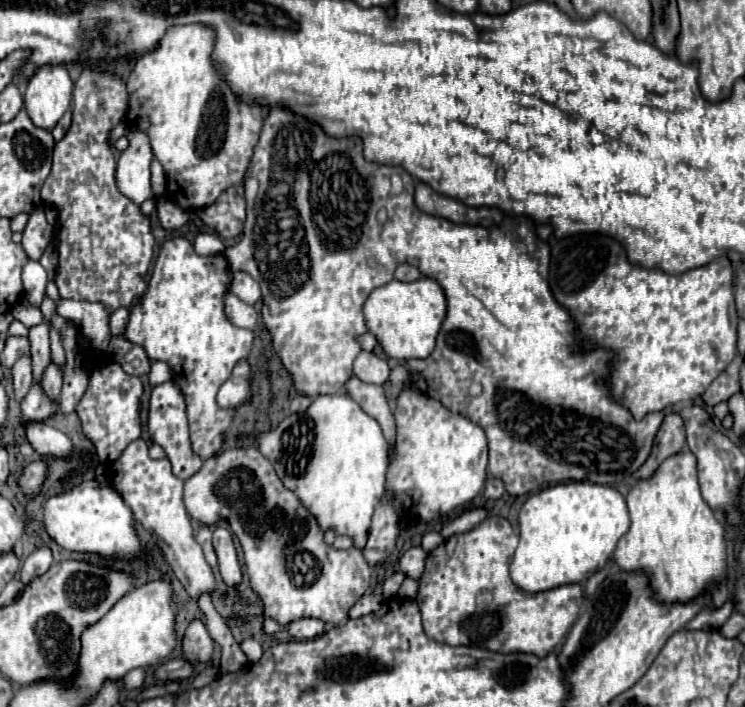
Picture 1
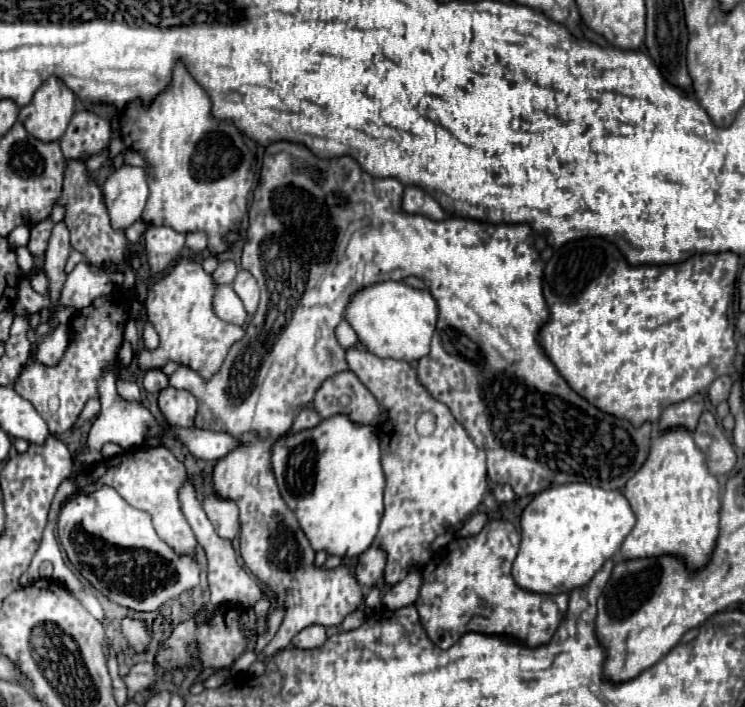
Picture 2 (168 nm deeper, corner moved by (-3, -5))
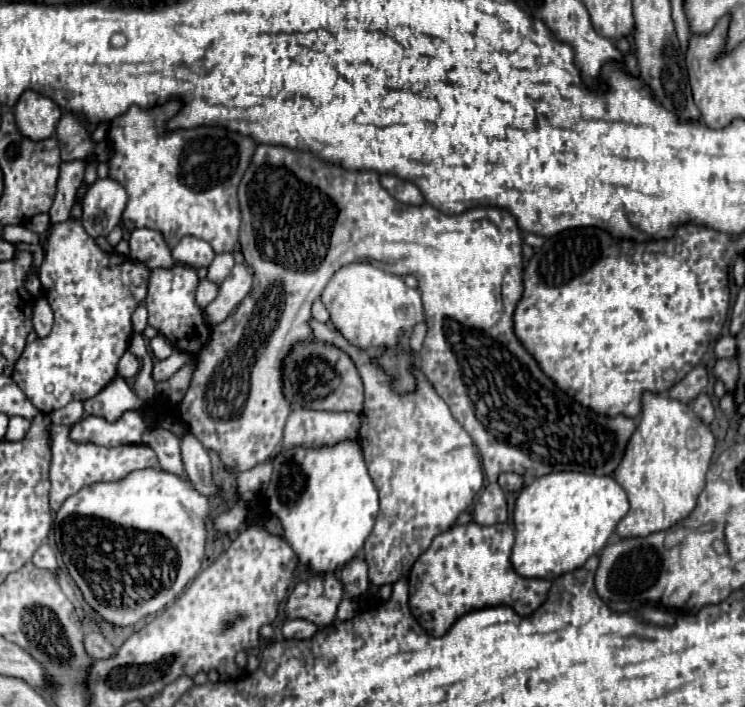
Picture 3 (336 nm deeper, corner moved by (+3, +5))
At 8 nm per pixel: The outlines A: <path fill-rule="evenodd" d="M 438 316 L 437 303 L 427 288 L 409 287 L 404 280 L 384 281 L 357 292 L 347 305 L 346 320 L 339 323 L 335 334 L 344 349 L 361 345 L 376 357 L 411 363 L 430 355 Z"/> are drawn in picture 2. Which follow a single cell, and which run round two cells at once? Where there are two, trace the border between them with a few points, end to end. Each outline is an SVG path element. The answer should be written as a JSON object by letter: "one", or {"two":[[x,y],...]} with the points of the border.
{"A":{"two":[[346,319],[358,337],[360,344]]}}

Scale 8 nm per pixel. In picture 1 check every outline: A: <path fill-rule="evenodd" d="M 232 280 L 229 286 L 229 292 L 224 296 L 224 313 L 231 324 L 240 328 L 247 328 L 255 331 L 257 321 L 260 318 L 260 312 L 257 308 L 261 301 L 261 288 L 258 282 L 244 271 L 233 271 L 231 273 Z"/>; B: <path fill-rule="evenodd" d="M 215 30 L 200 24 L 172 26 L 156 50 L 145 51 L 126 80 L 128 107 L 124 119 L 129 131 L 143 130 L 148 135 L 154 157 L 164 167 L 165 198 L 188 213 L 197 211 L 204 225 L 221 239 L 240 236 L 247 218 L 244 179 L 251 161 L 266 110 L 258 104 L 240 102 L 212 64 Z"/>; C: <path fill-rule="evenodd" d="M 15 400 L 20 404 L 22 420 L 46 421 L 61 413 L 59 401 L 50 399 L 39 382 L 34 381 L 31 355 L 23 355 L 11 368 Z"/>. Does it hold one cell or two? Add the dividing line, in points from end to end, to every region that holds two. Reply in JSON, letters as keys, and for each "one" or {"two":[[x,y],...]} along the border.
{"A":{"two":[[229,292],[231,291],[241,301],[256,306]]},"B":{"two":[[243,187],[241,185],[228,187],[210,205],[202,207],[197,211]]},"C":{"two":[[33,380],[27,391],[20,402]]}}

